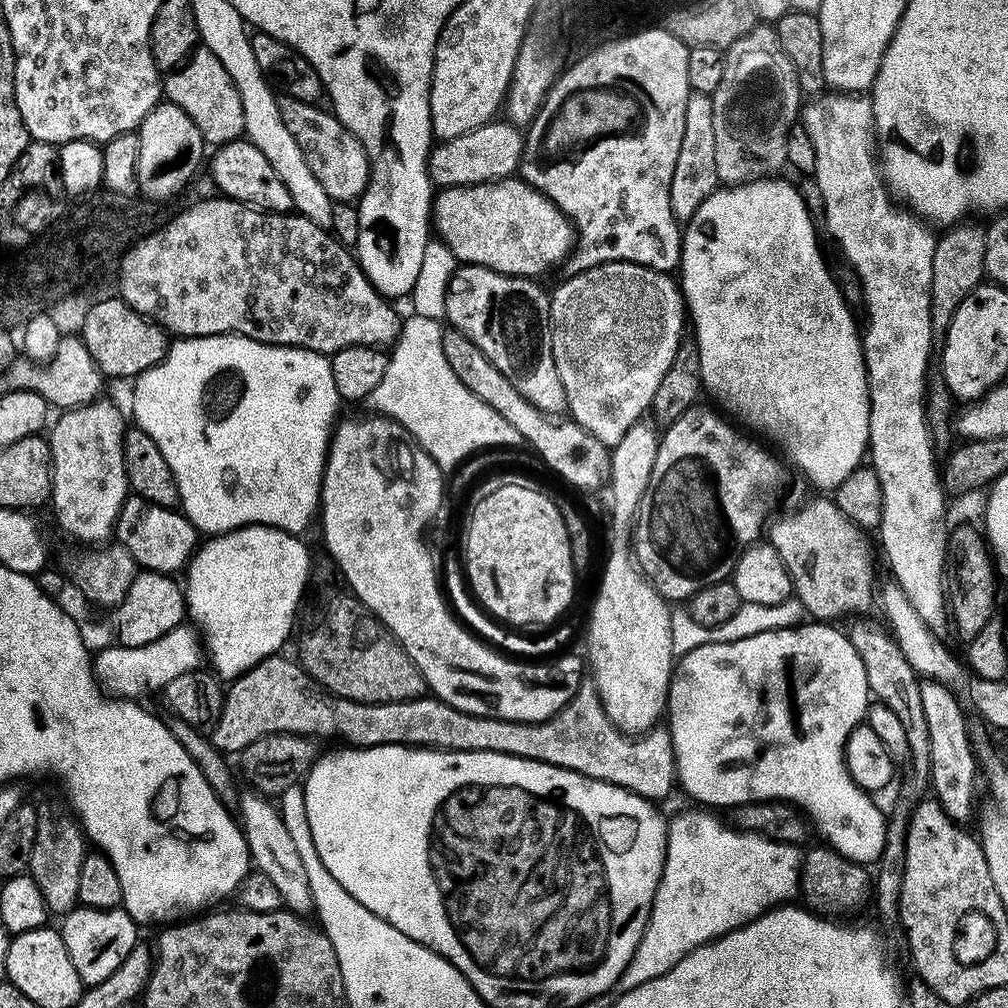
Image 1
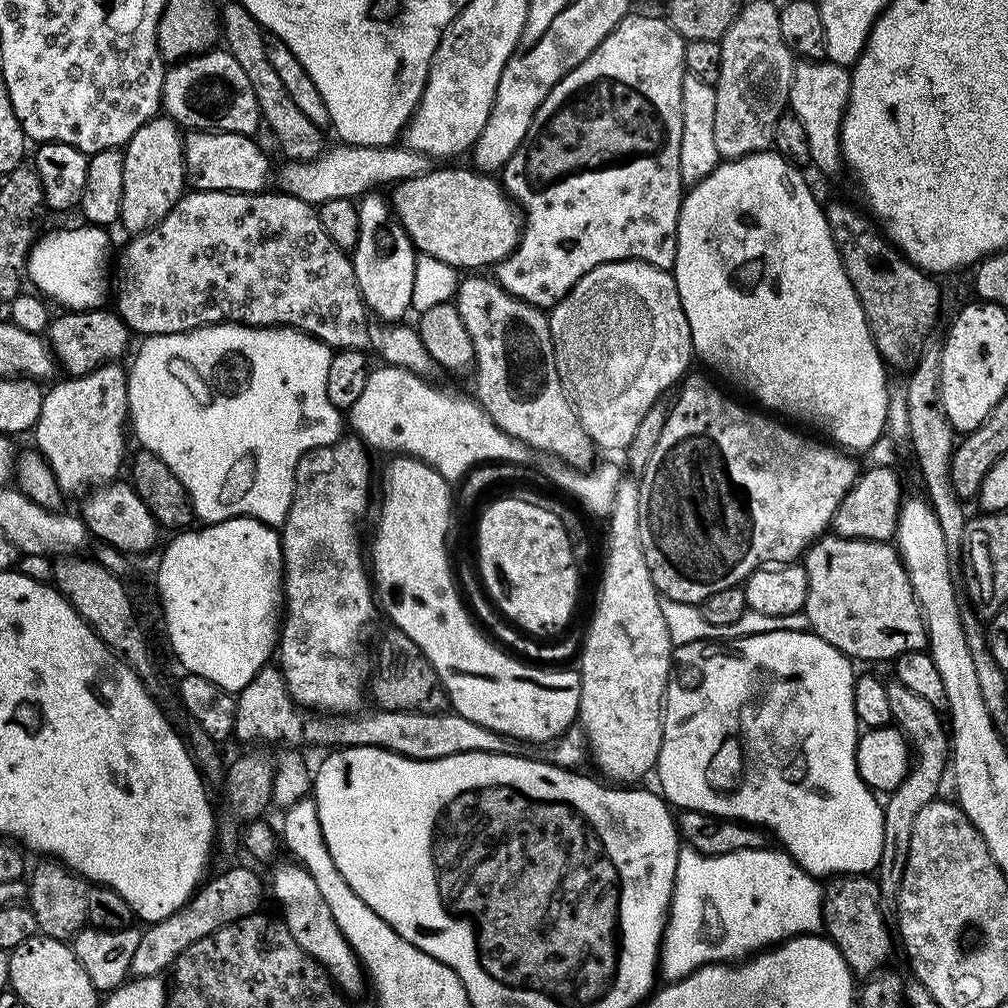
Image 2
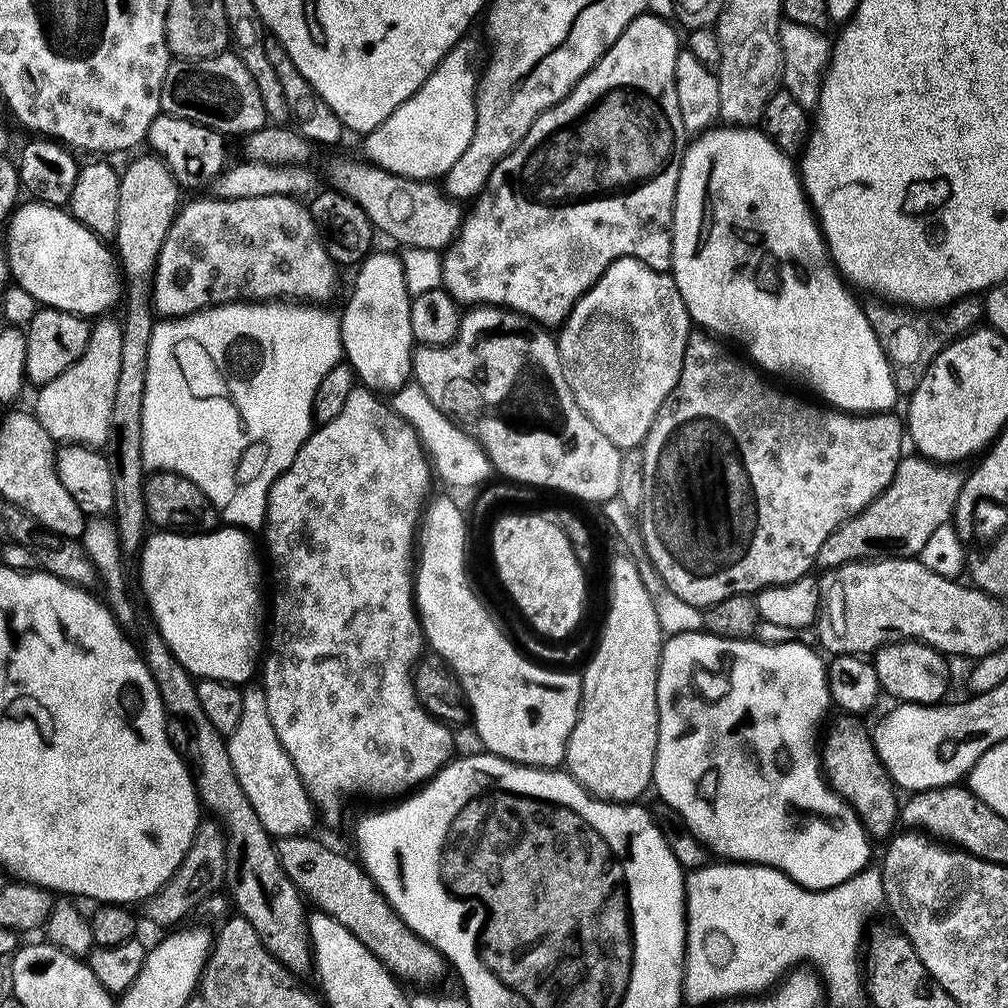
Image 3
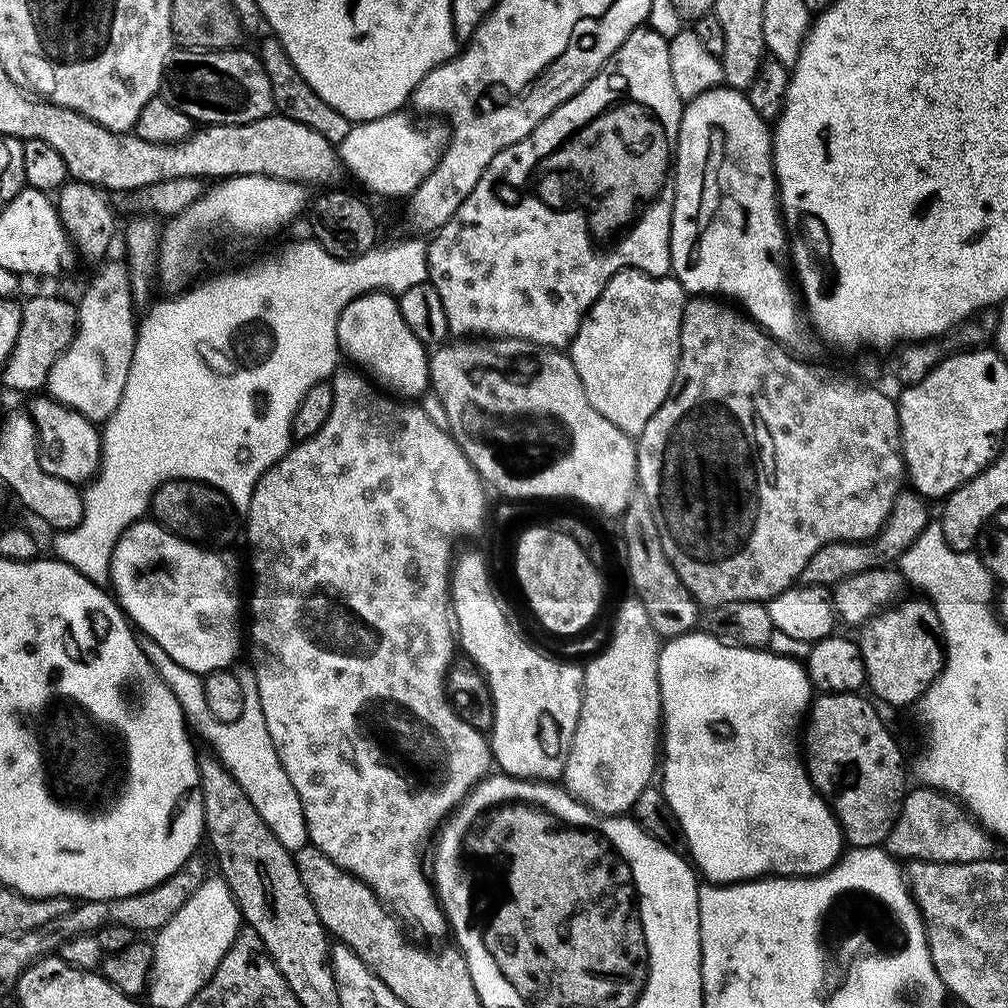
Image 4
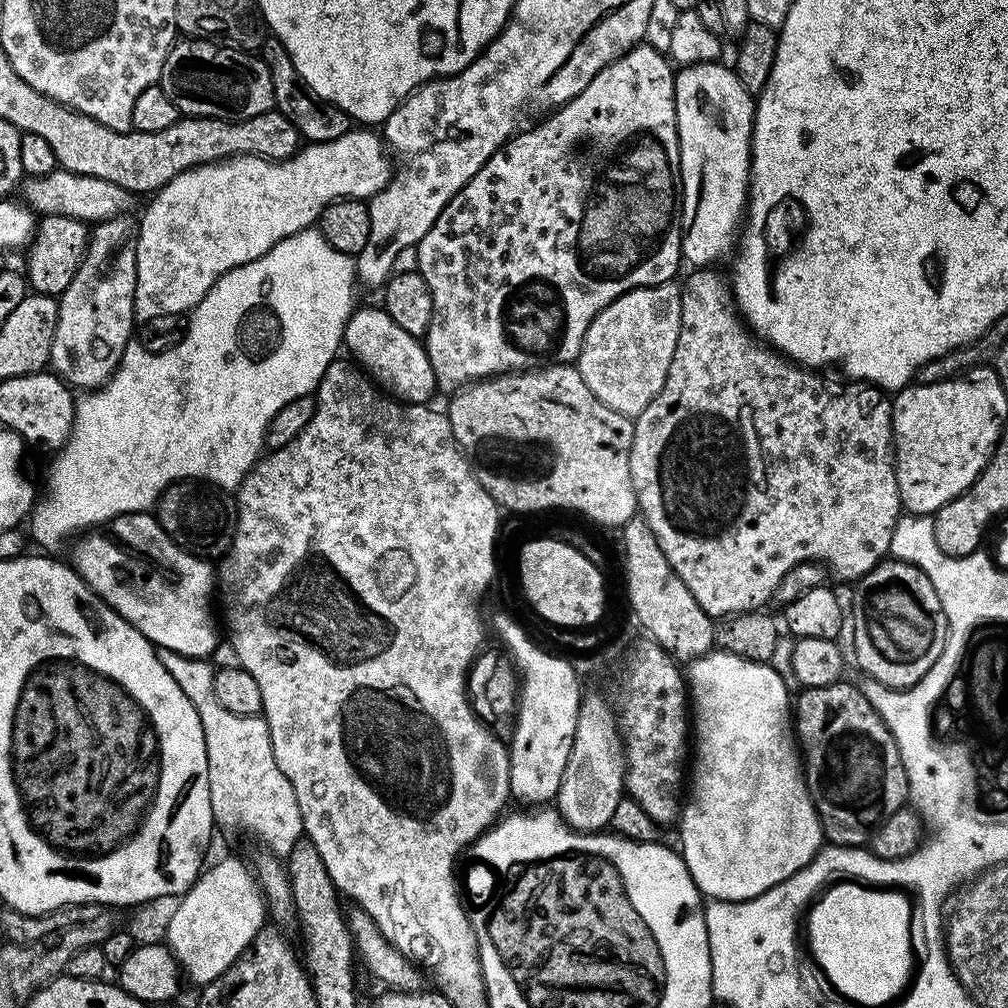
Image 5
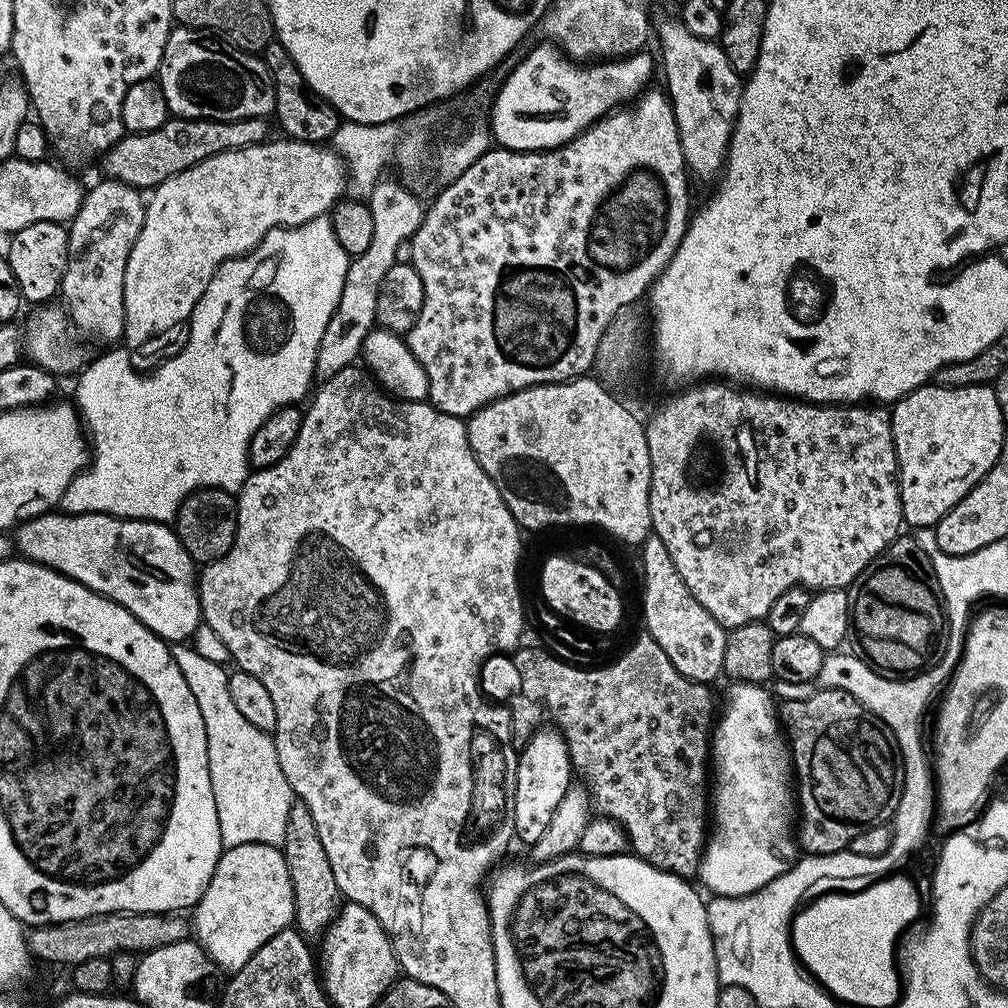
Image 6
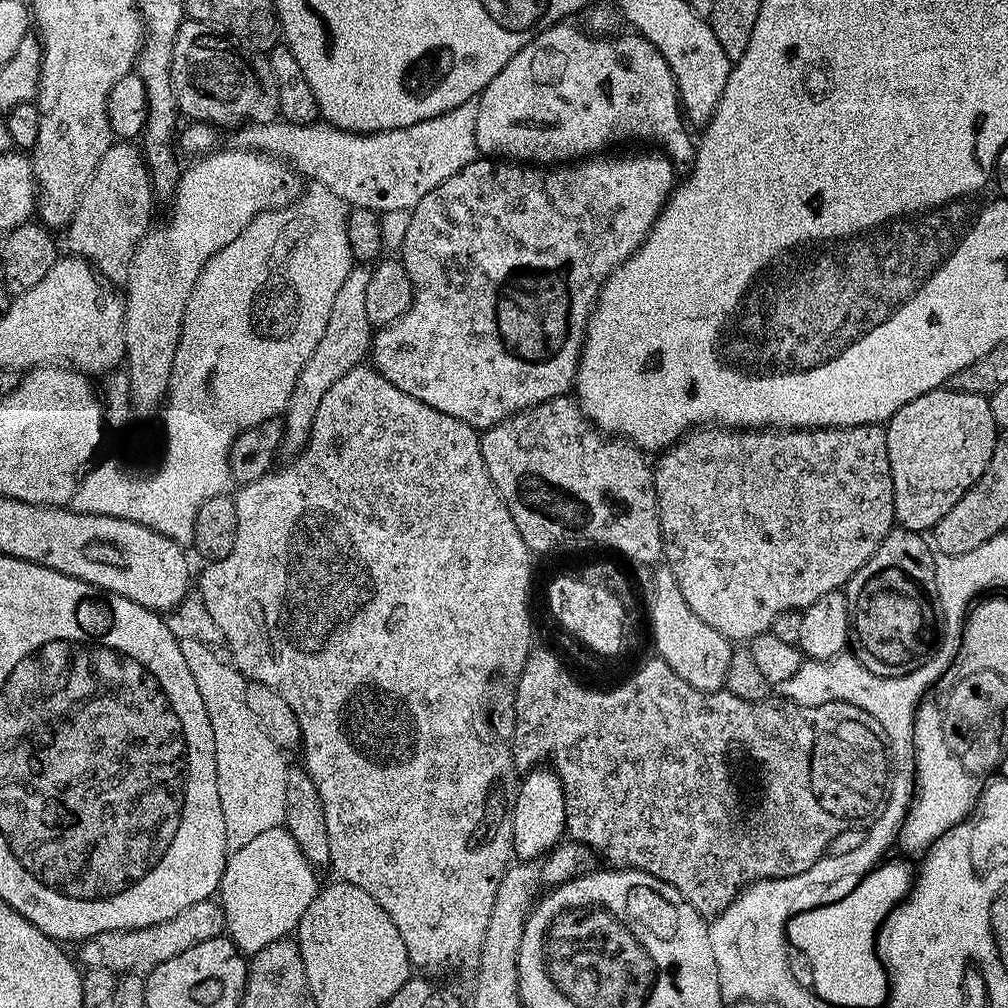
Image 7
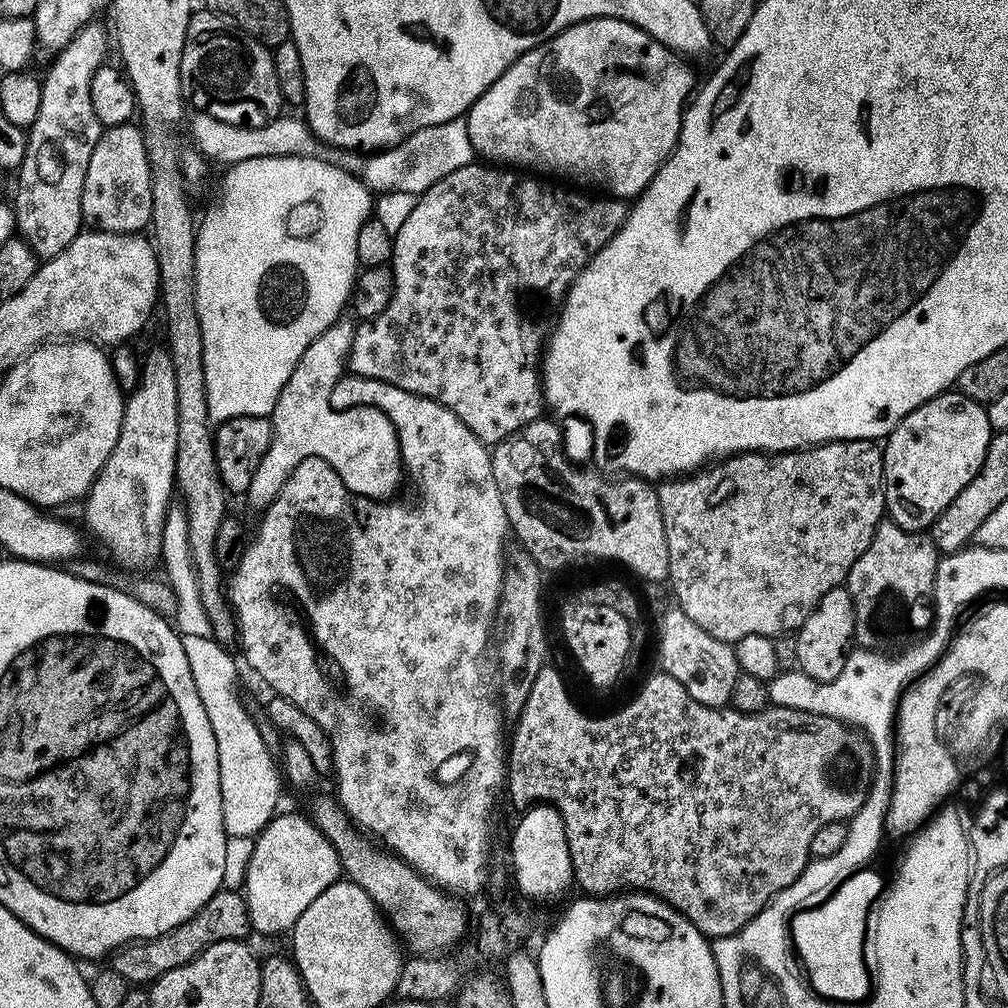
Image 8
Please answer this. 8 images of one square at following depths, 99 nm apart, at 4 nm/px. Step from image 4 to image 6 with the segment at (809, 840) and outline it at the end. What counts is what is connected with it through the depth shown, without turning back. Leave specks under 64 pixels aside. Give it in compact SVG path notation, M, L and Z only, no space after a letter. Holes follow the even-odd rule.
M736 682L731 687L732 689L728 692L728 705L725 708L723 705L722 715L719 717L718 723L715 725L710 737L710 768L714 773L714 783L710 788L710 820L712 825L706 837L704 854L700 861L698 880L701 880L709 888L709 893L717 896L749 896L758 890L762 890L770 882L774 882L774 878L786 874L792 869L792 865L796 863L798 859L798 832L794 827L794 821L798 816L798 804L794 799L792 754L788 747L785 733L782 731L782 725L778 719L777 705L775 703L772 705L772 700L774 701L773 693L767 687L759 684L741 684Z

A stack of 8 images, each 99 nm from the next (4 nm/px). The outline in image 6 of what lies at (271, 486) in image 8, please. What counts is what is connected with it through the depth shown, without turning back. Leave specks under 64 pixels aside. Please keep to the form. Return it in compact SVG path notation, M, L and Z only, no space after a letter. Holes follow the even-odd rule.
M382 178L372 188L366 203L370 214L374 214L374 235L369 248L362 254L351 257L346 270L346 282L342 286L342 298L338 298L338 306L326 325L326 334L322 334L322 342L318 346L316 359L316 376L321 381L329 380L338 370L351 368L361 359L368 343L368 333L373 331L378 310L378 290L382 286L382 278L390 271L390 266L398 262L396 256L400 247L411 241L412 235L424 218L425 201L420 201L408 188L403 188L396 180Z

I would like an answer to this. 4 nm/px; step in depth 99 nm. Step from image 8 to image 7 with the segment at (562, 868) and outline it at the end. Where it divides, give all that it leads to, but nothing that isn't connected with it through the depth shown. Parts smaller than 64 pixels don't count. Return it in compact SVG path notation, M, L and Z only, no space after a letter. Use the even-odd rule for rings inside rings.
M537 766L525 776L528 777L519 781L512 815L512 851L521 861L540 860L560 844L565 835L564 791L556 773L547 766Z

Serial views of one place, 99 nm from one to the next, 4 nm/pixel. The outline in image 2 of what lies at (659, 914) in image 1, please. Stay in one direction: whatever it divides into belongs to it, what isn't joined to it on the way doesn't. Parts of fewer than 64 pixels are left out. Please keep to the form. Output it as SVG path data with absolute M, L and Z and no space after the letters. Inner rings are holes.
M687 846L681 847L678 854L678 866L674 878L674 890L672 891L672 905L668 908L668 923L664 926L664 942L660 946L660 962L658 972L665 981L671 982L686 978L692 972L703 968L705 964L718 964L721 962L739 962L753 954L769 947L781 944L789 940L791 936L802 936L805 934L816 934L824 927L824 888L821 881L811 876L801 864L796 863L787 852L777 850L771 846L763 848L747 848L721 856L703 856L702 853L694 851Z

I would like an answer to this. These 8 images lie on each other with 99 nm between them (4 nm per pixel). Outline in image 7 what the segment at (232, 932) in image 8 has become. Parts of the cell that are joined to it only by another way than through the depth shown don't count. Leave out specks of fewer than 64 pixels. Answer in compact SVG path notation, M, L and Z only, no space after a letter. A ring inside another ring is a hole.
M215 899L194 902L194 906L186 906L174 918L166 918L166 922L151 924L145 928L127 928L121 932L103 932L94 934L89 940L79 941L80 956L78 960L84 968L110 970L117 974L147 977L162 962L170 962L170 958L178 958L190 946L198 946L225 931L224 910Z

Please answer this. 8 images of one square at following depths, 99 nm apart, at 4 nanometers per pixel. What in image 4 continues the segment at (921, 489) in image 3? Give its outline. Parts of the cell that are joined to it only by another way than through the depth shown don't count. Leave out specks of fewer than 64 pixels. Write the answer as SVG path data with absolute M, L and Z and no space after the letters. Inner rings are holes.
M901 491L879 536L867 542L839 540L822 546L816 551L814 558L810 558L810 562L806 562L799 583L801 585L812 584L815 588L831 589L833 586L841 584L846 578L869 572L871 568L883 568L899 561L900 555L920 537L922 530L926 530L926 526L930 522L927 506L929 507L925 497L917 496L915 491Z

